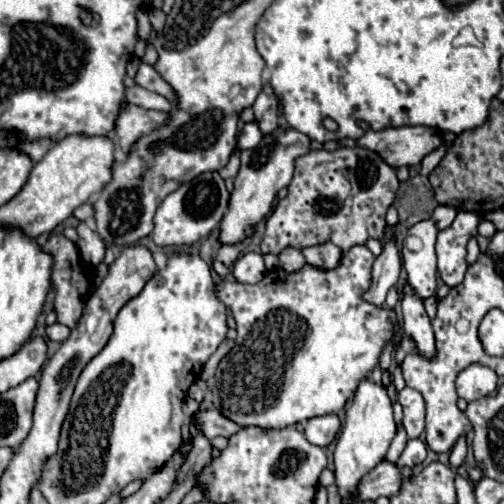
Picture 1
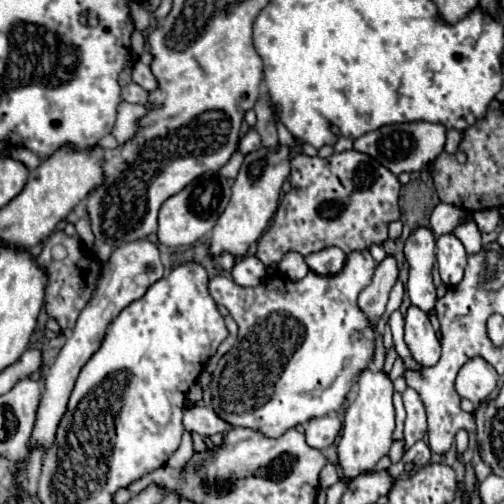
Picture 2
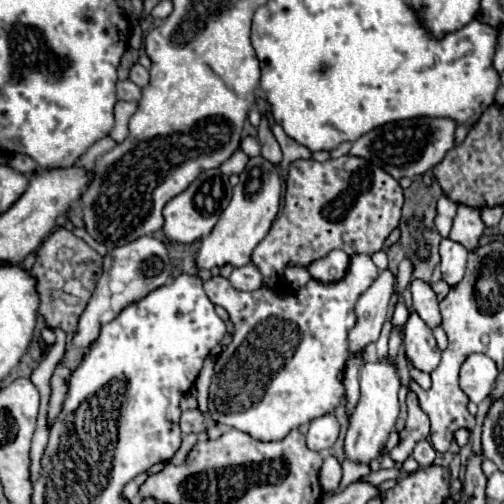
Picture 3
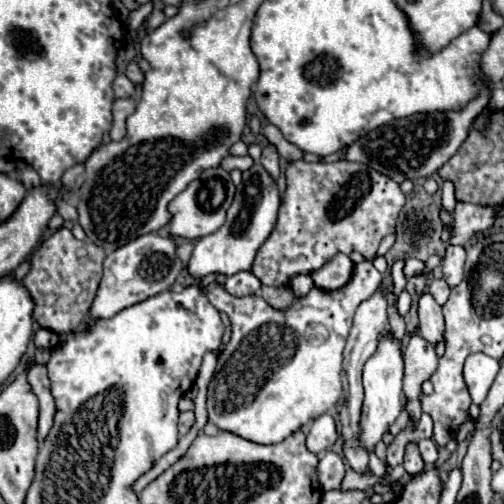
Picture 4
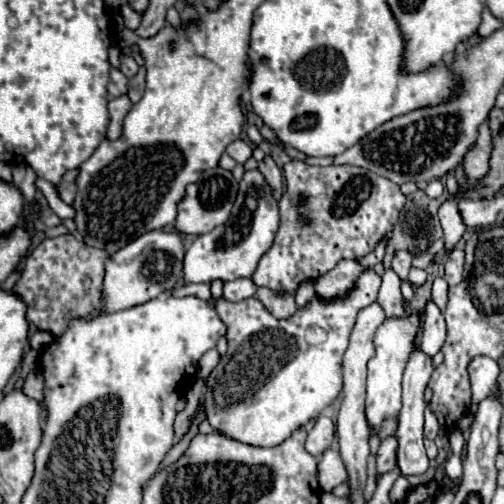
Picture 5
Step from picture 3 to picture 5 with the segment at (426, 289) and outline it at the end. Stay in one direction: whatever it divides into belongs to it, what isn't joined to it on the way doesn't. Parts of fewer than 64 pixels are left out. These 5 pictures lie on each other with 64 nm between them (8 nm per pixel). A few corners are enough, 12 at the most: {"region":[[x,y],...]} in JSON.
{"region":[[434,302],[424,310],[420,350],[434,358],[446,340],[446,322]]}

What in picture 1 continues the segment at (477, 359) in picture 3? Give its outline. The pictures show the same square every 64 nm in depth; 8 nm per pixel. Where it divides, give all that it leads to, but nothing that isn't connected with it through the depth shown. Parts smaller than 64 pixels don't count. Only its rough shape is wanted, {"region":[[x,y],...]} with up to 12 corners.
{"region":[[470,364],[456,378],[458,396],[468,402],[492,394],[496,372]]}

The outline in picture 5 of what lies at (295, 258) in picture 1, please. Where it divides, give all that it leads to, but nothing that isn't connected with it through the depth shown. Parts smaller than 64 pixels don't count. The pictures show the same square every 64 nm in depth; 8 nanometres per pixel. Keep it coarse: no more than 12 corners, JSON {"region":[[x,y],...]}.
{"region":[[300,284],[294,300],[300,308],[314,300],[314,284]]}

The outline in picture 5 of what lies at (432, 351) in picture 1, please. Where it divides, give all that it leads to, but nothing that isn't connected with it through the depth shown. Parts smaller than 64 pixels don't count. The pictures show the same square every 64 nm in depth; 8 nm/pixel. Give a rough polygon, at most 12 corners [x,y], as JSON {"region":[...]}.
{"region":[[416,350],[404,370],[396,466],[424,474],[424,390],[432,358]]}

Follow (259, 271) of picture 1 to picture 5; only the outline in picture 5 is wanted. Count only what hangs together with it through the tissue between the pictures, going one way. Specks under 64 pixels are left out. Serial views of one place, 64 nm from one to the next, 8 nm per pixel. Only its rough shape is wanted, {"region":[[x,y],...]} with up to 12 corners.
{"region":[[232,280],[224,284],[222,298],[240,302],[256,294],[252,280]]}

